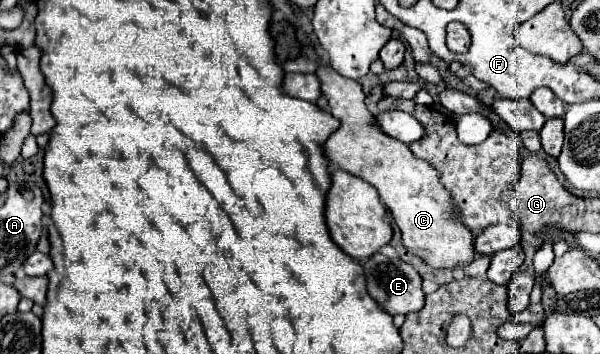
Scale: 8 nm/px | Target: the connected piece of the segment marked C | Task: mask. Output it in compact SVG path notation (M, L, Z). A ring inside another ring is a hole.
M320 63L320 69L316 71L316 75L322 81L322 93L326 95L328 103L330 103L330 113L342 123L340 129L334 131L330 135L330 139L326 141L326 145L324 145L326 157L330 157L330 165L338 167L342 171L348 171L352 175L358 175L360 179L368 181L370 185L374 185L378 189L380 199L384 201L388 211L392 211L392 217L394 217L396 225L402 231L404 247L410 253L414 253L416 257L420 257L428 267L432 267L432 269L458 269L458 267L464 269L464 267L468 267L474 261L474 255L476 255L474 253L474 235L462 223L462 217L460 217L458 207L454 205L454 201L450 197L450 191L440 181L438 169L434 169L430 163L414 157L412 151L408 149L408 145L404 145L398 139L392 139L392 137L384 135L374 125L374 117L366 109L366 103L364 103L362 87L354 79L346 79L342 75L334 73L334 69L330 69L322 63Z

